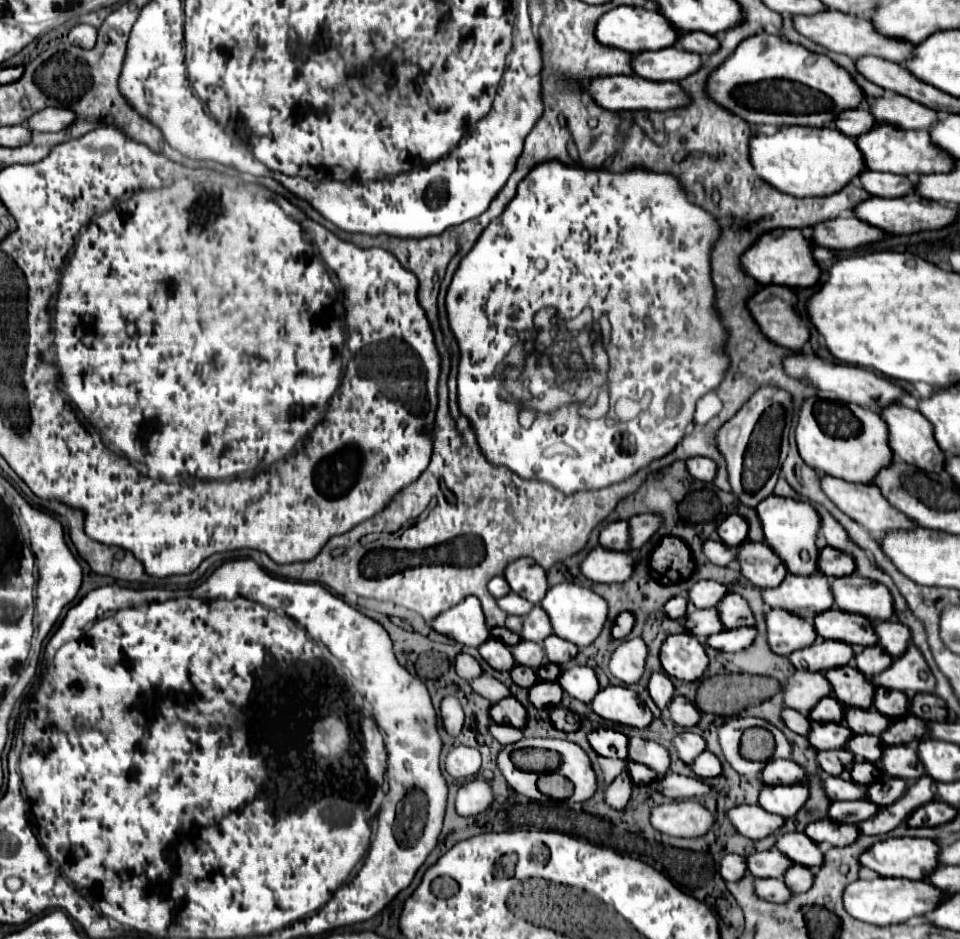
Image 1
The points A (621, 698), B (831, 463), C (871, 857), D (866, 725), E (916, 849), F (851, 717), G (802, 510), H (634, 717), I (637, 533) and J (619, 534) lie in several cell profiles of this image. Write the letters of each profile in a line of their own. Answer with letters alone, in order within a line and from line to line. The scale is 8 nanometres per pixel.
A H
B
C E
D F
G
I
J

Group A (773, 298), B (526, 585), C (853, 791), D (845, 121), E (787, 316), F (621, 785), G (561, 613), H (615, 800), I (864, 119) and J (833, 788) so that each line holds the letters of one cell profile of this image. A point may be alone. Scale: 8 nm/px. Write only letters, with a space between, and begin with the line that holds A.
A E
B
C J
D I
F H
G

